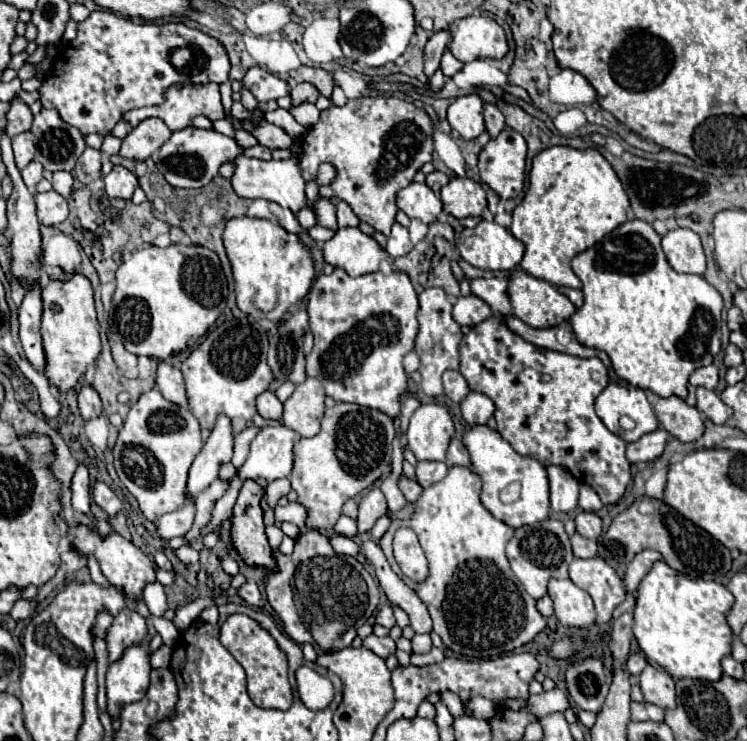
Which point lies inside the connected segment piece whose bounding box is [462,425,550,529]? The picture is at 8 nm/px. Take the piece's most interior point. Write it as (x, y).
(498, 465)

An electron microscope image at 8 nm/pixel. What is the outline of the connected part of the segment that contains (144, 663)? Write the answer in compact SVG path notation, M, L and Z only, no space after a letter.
M132 645L120 661L114 661L106 673L108 713L120 715L124 703L140 701L146 695L150 681L150 655L142 645Z

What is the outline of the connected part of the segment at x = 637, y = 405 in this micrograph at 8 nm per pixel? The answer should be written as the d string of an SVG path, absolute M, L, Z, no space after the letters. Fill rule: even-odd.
M610 383L596 399L596 415L614 434L631 443L658 427L658 419L638 387Z

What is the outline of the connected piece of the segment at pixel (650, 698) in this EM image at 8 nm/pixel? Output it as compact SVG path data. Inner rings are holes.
M646 665L640 673L640 689L644 693L644 701L664 709L676 707L674 679L662 667Z

